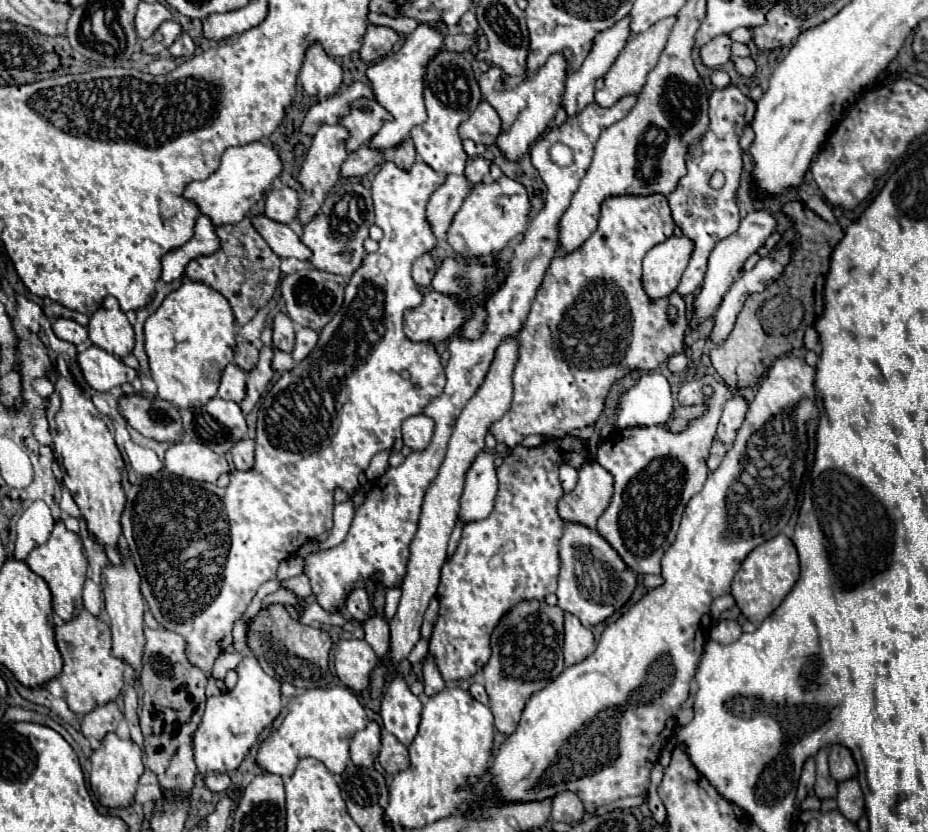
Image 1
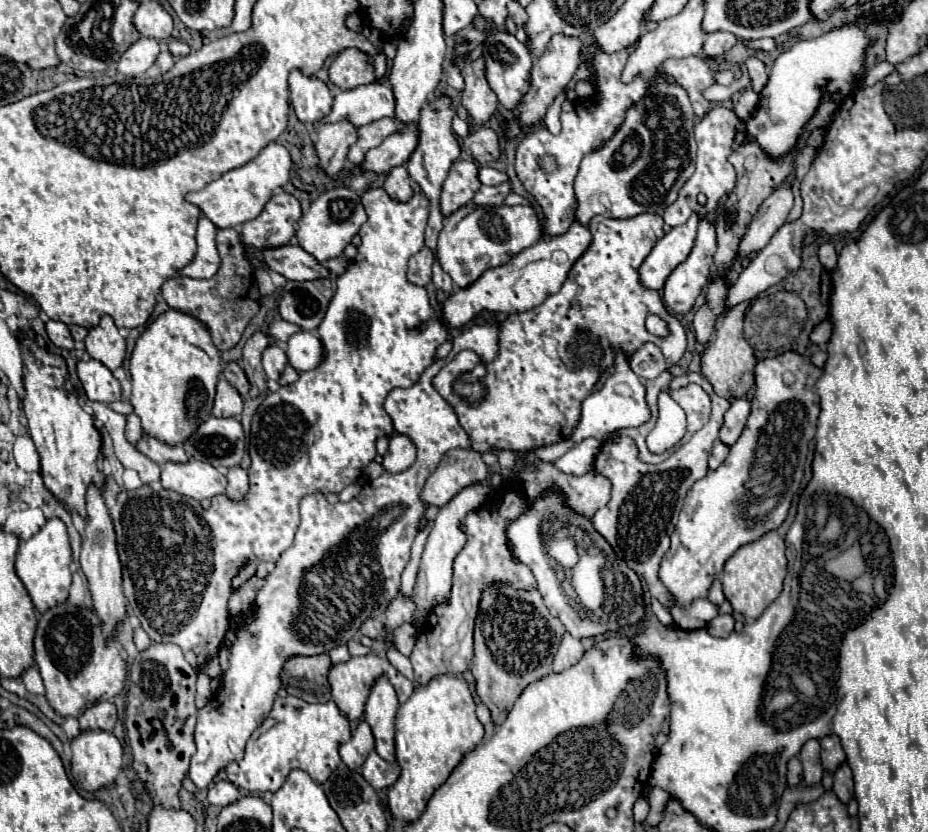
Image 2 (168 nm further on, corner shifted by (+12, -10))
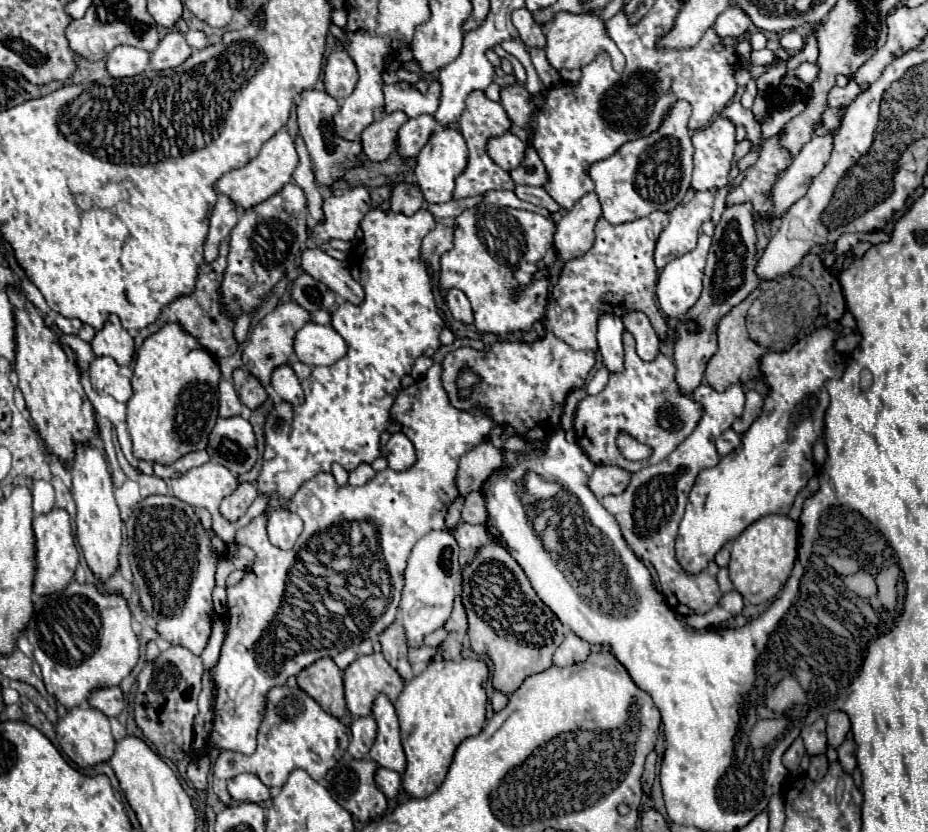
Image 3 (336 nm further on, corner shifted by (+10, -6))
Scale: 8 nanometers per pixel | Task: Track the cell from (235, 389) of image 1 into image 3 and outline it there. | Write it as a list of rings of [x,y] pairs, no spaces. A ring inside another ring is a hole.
[[[220,379],[220,417],[240,415],[242,409],[244,409],[244,405],[240,403],[232,381]]]

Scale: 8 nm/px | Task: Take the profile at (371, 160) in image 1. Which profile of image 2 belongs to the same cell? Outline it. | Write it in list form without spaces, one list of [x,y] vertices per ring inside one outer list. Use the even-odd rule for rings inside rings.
[[[410,123],[402,131],[388,135],[376,149],[368,151],[366,161],[360,167],[376,173],[388,173],[390,169],[404,165],[416,147],[418,147],[418,123]]]

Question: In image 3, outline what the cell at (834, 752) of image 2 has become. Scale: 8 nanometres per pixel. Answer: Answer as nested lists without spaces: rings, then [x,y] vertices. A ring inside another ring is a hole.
[[[834,711],[828,715],[826,723],[826,735],[828,735],[828,745],[832,749],[838,749],[840,743],[846,739],[846,733],[850,731],[850,721],[848,715],[842,711]]]

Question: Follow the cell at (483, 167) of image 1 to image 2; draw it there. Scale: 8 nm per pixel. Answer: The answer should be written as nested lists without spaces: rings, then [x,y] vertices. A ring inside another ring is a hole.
[[[480,167],[480,179],[484,185],[500,185],[500,183],[508,181],[508,175],[498,169],[492,169],[492,167]]]

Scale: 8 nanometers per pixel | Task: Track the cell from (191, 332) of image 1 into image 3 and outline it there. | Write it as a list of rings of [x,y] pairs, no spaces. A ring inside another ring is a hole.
[[[168,321],[158,333],[150,335],[136,357],[132,389],[134,395],[128,401],[128,433],[132,437],[134,455],[146,461],[158,463],[172,463],[190,451],[200,451],[208,443],[208,435],[218,419],[218,381],[220,381],[220,367],[212,353],[200,347],[198,339],[192,339],[178,321]]]

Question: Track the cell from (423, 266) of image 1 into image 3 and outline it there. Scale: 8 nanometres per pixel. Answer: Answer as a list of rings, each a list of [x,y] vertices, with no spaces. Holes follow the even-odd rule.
[[[438,223],[436,229],[432,229],[424,237],[422,249],[420,249],[420,259],[424,259],[424,263],[432,271],[438,271],[440,269],[440,255],[450,249],[452,249],[452,229],[444,223]]]

